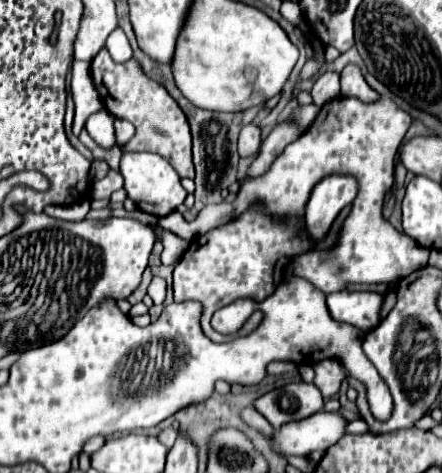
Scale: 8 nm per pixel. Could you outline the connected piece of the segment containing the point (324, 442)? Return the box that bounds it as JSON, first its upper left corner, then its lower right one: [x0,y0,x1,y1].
[273,411,347,455]

